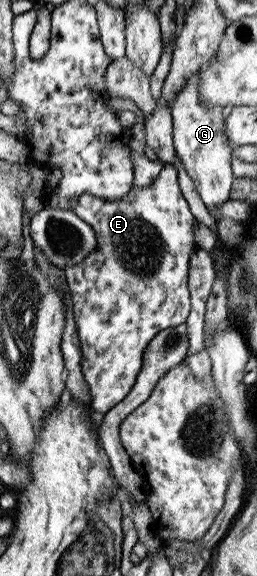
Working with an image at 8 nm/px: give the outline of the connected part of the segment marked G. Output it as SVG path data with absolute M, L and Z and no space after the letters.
M200 70L185 82L171 102L173 144L187 175L193 180L195 191L199 193L208 212L213 212L230 199L230 189L235 179L231 171L233 150L225 134L225 119L229 117L232 107L207 108L199 98L199 81Z

